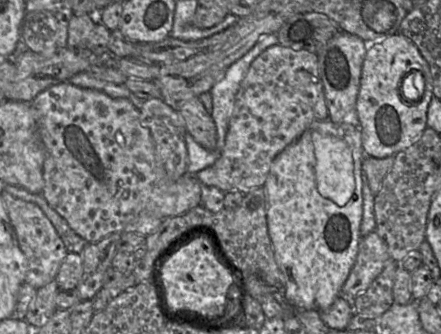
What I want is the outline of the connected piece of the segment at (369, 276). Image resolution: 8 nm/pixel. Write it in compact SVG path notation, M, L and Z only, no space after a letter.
M376 231L360 236L356 261L340 292L340 297L348 302L352 312L353 299L369 287L389 257L387 245Z

